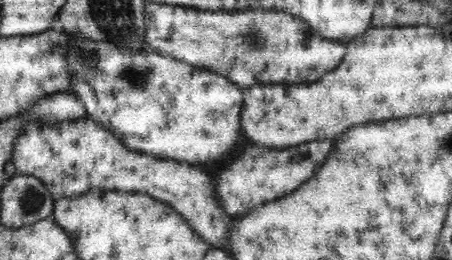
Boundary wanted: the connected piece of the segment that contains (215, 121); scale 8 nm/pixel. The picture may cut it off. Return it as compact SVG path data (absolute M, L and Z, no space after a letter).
M79 34L68 35L66 59L72 73L70 91L84 103L87 116L111 130L130 150L154 158L206 166L222 160L242 142L240 110L244 100L240 88L228 78L149 50L133 52L127 47L116 46L114 42L92 42L80 38Z

